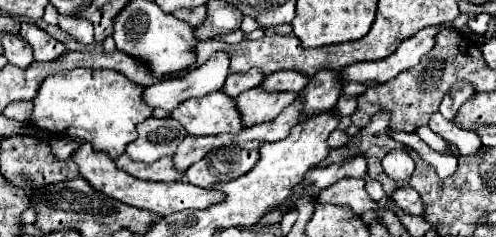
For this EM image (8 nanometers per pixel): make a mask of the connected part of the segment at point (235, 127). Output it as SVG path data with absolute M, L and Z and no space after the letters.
M222 91L208 93L206 97L192 97L178 105L172 119L182 123L188 135L218 135L218 133L238 133L242 129L240 115L234 99Z

